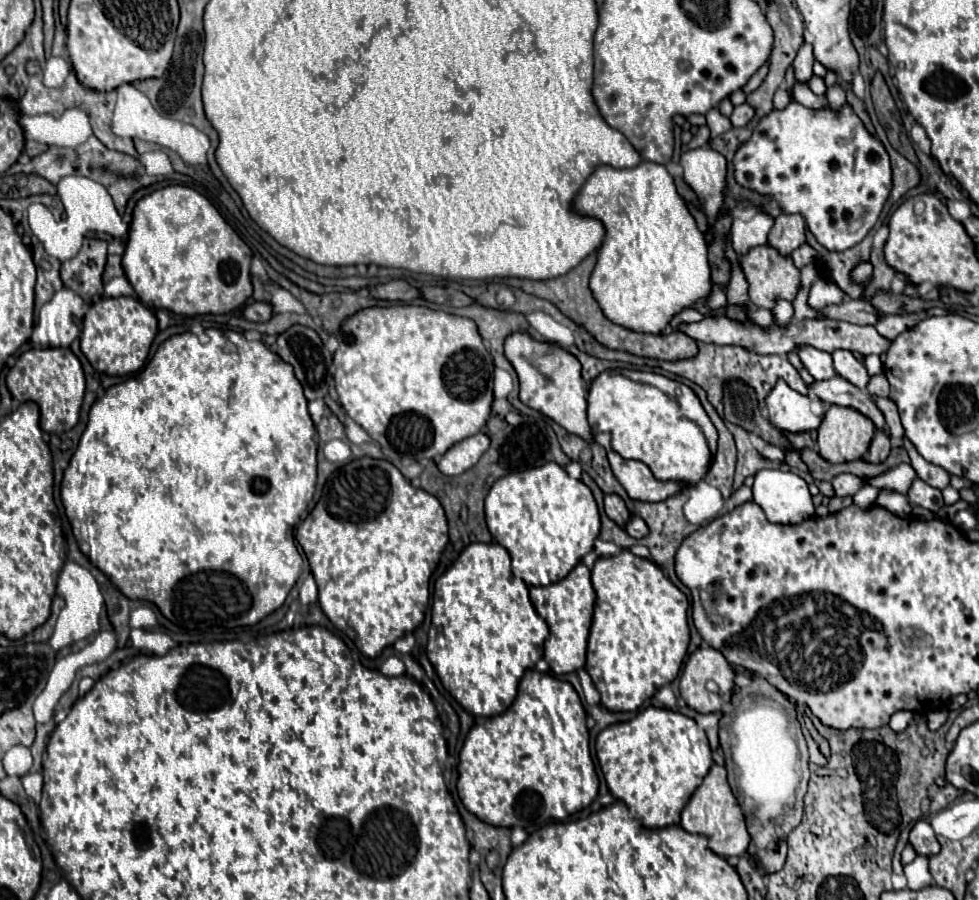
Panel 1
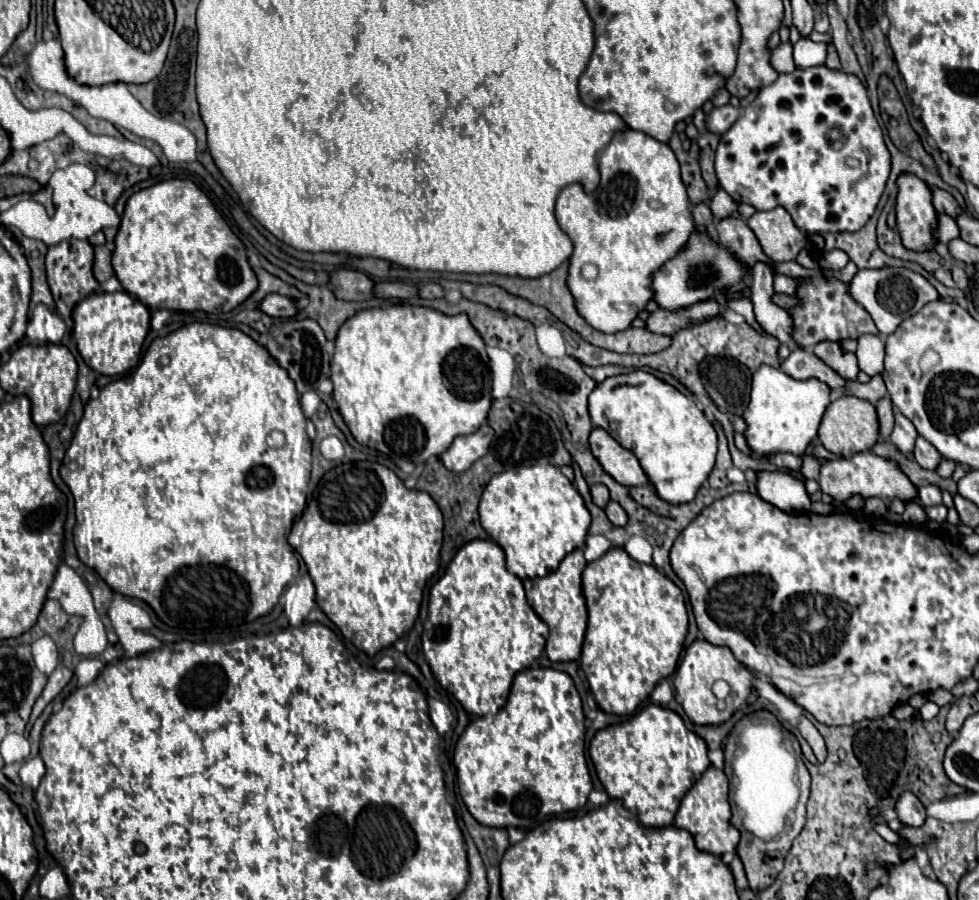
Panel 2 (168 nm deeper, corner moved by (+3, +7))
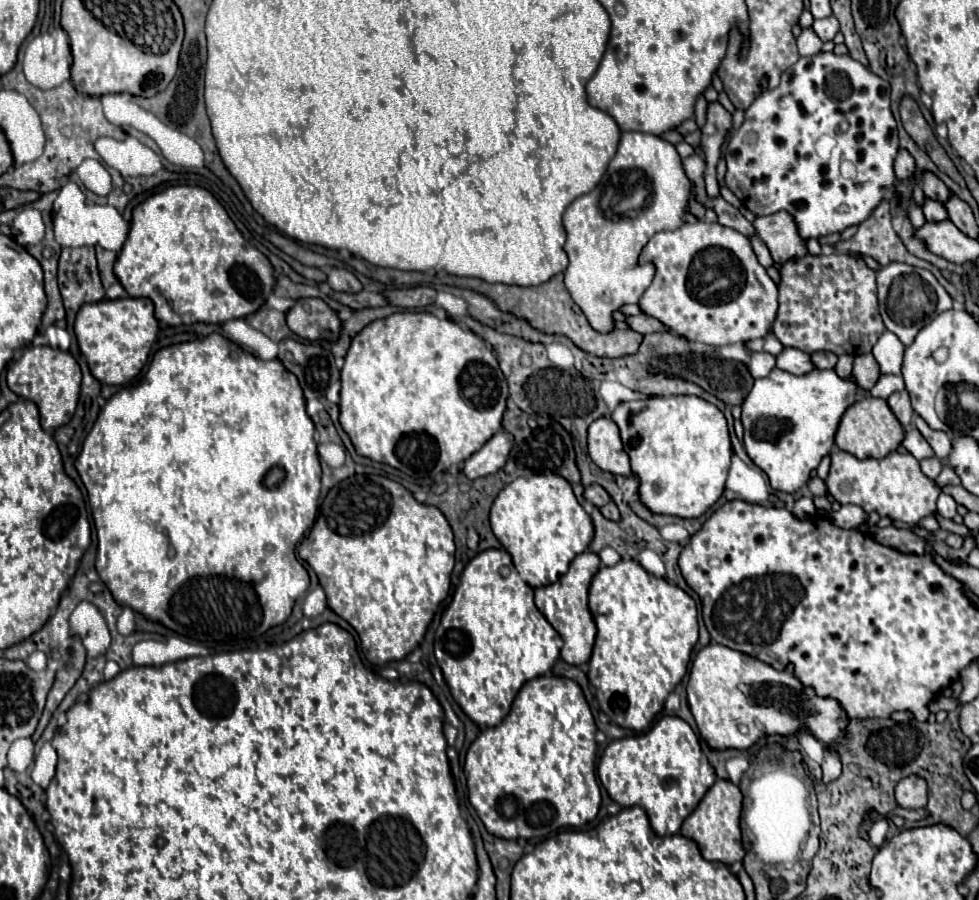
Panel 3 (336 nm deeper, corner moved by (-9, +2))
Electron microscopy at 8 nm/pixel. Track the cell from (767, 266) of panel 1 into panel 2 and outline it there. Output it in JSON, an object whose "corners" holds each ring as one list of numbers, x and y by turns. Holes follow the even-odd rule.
{"corners":[[729,215,725,219,715,221,715,229,721,245,725,245,737,259,747,263,749,267,753,267,755,261,765,261,773,267,773,263,765,257,755,233,747,227,743,219,735,219]]}

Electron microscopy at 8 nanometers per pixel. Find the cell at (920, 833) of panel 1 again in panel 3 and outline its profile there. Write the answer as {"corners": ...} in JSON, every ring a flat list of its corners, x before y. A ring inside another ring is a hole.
{"corners":[[909,776,901,780,895,788,895,798,901,808,907,810,921,810,927,806,927,784,917,776]]}

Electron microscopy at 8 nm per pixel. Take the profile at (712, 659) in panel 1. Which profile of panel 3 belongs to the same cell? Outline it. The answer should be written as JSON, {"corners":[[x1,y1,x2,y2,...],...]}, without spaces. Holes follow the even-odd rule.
{"corners":[[707,644,695,656,689,672,687,700,699,734,717,750,745,750,765,734,791,736,797,734,801,724,807,724,825,746,837,746,837,742,843,740,843,728,849,722,847,716,839,712,835,700,819,700,811,688,803,688,799,680,791,676,791,668,775,670,761,660,721,644],[739,722,749,728,747,734,739,732]]}

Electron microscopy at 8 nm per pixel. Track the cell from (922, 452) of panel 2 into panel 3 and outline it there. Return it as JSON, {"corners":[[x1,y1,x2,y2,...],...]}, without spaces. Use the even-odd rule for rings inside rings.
{"corners":[[915,416,915,426,917,426,919,432,923,434,923,438,929,442,929,446,933,448,933,452,935,452,935,456,937,456,939,460,949,458,949,454,951,454,951,440,947,438,945,432,931,430,919,416]]}

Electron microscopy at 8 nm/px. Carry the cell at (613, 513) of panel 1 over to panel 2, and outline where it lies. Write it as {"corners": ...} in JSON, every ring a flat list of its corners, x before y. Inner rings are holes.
{"corners":[[591,485,589,487,589,491,591,491,591,499,593,499,593,503,597,505,597,507,605,507,607,505,607,501,609,501,609,491,607,491,607,487,603,487,603,485]]}

